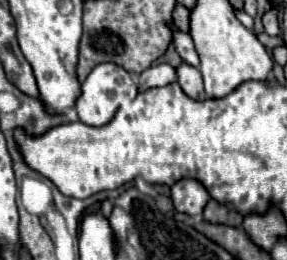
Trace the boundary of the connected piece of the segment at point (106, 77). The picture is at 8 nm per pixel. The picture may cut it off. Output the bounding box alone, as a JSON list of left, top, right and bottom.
[75,63,137,127]

